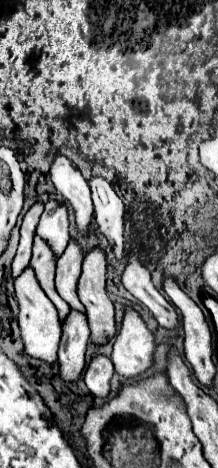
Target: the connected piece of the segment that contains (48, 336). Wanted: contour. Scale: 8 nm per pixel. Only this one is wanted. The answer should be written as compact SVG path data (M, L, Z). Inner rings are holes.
M26 268L16 280L16 300L20 306L18 312L18 324L22 330L22 342L24 342L24 350L28 356L44 360L48 364L54 364L58 360L58 346L60 346L60 338L62 338L62 326L60 320L56 316L56 308L50 302L50 298L44 294L42 286L38 284L32 268Z

